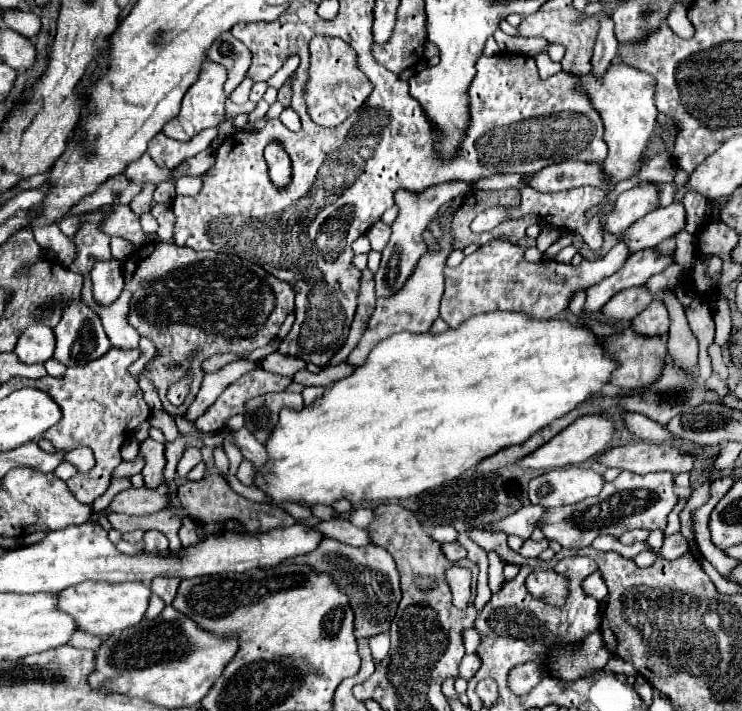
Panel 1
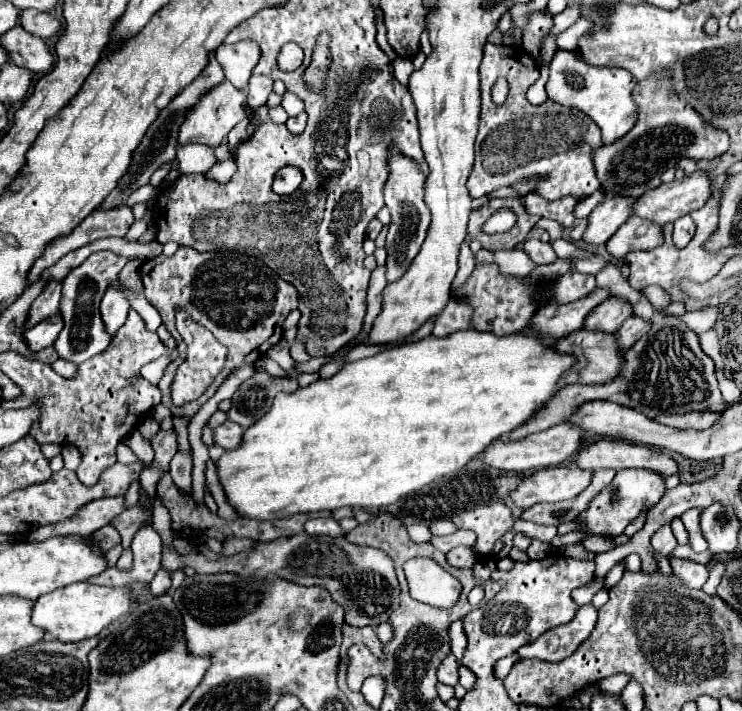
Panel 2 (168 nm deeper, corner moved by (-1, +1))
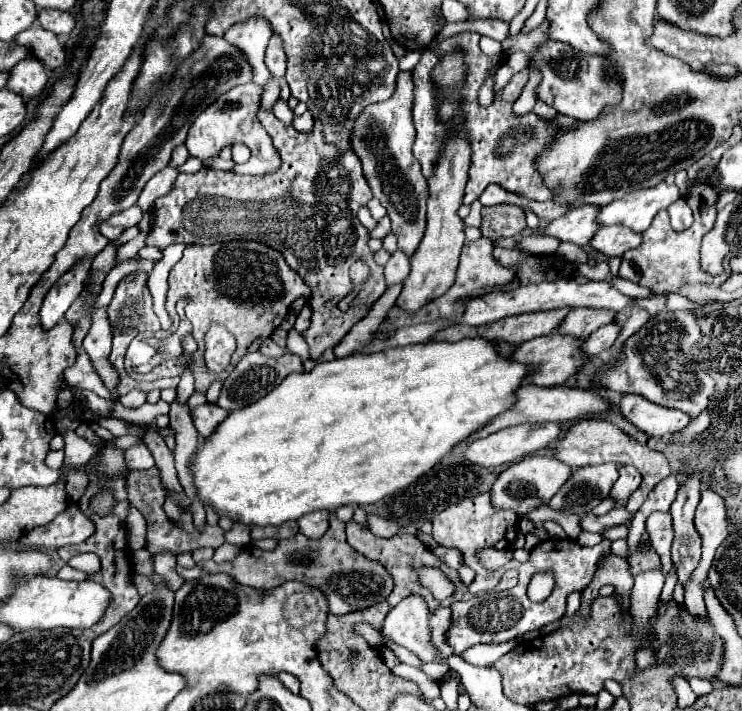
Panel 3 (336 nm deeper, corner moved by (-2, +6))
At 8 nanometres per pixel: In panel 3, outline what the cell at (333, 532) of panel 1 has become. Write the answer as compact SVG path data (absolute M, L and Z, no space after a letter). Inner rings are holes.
M317 510L315 514L305 514L299 518L299 532L307 538L321 538L329 526L329 512Z

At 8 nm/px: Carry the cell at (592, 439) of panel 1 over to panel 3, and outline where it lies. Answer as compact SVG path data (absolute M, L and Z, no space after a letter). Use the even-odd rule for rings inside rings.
M523 424L513 428L503 428L487 438L475 440L465 456L479 466L499 466L515 464L525 456L535 454L537 450L555 442L561 434L559 424Z

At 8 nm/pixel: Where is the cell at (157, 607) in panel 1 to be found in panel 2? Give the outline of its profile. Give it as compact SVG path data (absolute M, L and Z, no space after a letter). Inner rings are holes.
M160 569L158 573L156 573L156 577L152 579L152 583L150 583L150 597L160 597L160 595L164 595L164 593L168 593L168 589L170 589L170 573L168 571L164 571L164 569Z

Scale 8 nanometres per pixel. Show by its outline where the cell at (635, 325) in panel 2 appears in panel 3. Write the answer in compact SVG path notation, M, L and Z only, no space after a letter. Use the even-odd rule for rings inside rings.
M607 324L607 326L595 330L593 334L589 334L589 336L583 340L581 350L583 350L583 354L587 354L587 356L597 356L597 354L609 350L617 336L619 336L619 326Z

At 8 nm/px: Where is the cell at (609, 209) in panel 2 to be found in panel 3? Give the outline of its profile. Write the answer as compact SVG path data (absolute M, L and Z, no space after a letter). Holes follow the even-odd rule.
M581 206L581 208L569 210L565 216L549 222L543 234L553 236L561 242L587 246L591 236L599 228L599 224L595 222L597 212L599 212L599 208L595 208L595 206Z

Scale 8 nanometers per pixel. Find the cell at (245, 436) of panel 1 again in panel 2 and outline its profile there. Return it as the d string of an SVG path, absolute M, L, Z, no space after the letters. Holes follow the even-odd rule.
M226 421L224 425L220 425L216 431L214 431L214 441L224 447L226 451L232 451L234 447L238 447L238 443L242 443L242 435L244 435L244 429L238 425L238 423L232 423L232 421Z

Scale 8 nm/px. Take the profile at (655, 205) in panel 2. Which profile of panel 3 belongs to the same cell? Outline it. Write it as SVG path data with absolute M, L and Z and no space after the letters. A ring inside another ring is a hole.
M657 184L647 190L635 190L635 194L625 194L623 198L603 206L597 214L601 226L623 224L633 232L643 232L653 222L655 214L669 208L671 202L679 200L679 188L673 184Z

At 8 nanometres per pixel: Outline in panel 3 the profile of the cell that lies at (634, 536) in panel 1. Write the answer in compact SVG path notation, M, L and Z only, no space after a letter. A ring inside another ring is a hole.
M583 418L583 420L575 422L563 434L563 438L557 442L557 446L555 446L555 458L559 462L571 466L571 468L589 466L589 464L601 464L601 462L633 464L643 474L643 480L641 480L641 488L635 490L635 494L631 494L631 498L627 500L627 510L629 512L637 512L641 508L641 504L645 502L647 494L653 490L653 486L671 474L669 462L665 460L665 456L661 452L655 452L655 450L651 450L651 448L635 442L623 430L619 430L615 424L611 424L611 422L603 420L603 418Z

